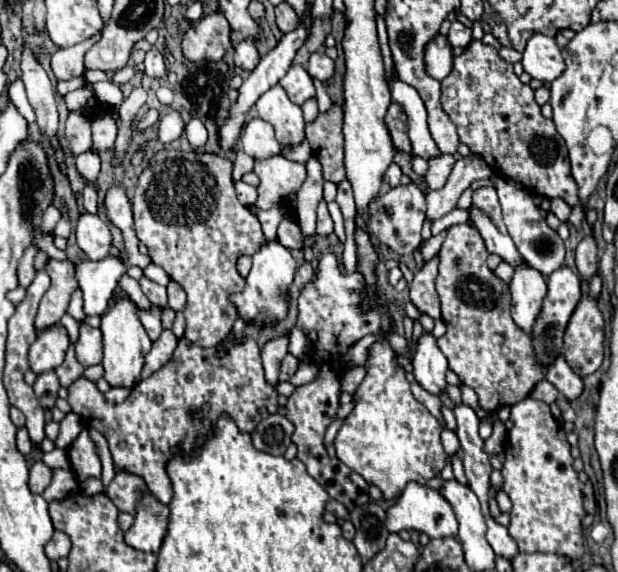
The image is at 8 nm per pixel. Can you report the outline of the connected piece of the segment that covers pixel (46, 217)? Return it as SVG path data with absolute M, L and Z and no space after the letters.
M54 205L46 207L46 211L42 213L42 229L44 231L52 231L56 227L58 219L60 219L60 211Z

